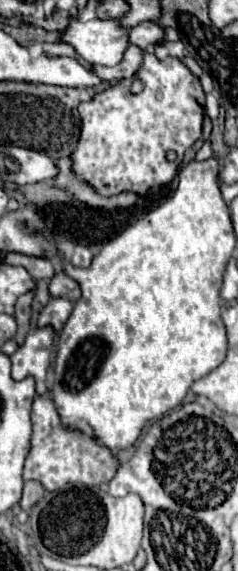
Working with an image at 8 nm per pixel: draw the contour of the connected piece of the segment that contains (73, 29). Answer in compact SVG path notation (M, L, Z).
M70 17L68 25L60 31L60 41L72 45L86 63L112 67L128 47L128 31L120 27L118 19L92 19L82 23Z

